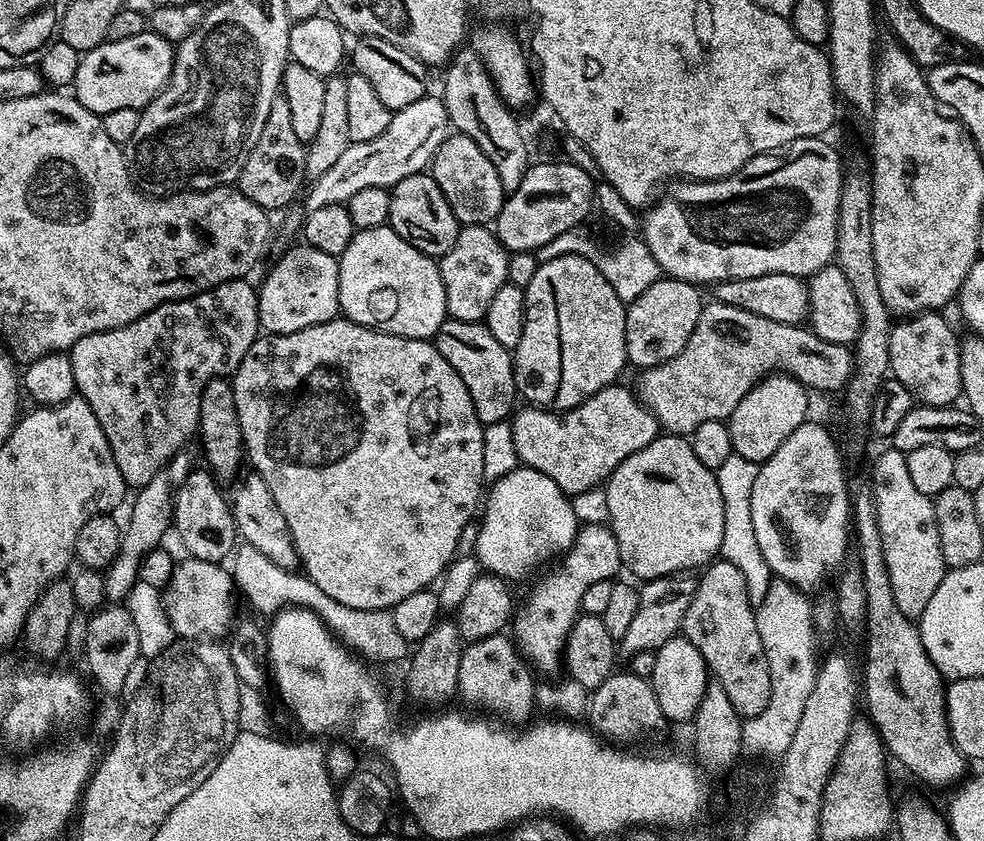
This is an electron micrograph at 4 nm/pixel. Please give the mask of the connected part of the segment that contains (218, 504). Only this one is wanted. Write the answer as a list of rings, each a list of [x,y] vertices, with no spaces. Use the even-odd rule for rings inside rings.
[[[193,470],[175,489],[172,509],[174,532],[180,535],[189,557],[220,564],[233,555],[238,544],[238,529],[229,497],[220,489],[221,481],[211,471],[203,471]]]

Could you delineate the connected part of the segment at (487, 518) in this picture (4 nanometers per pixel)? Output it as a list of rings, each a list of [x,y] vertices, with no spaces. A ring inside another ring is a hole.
[[[517,466],[513,472],[491,485],[483,501],[479,520],[480,529],[476,532],[474,555],[480,561],[480,567],[485,573],[503,576],[509,582],[530,575],[539,564],[544,564],[547,560],[555,561],[572,547],[578,531],[578,521],[568,493],[561,490],[553,480],[546,478],[546,474],[523,466]]]

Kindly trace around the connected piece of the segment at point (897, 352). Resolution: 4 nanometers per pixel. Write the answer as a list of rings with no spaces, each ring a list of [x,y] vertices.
[[[936,310],[918,312],[915,316],[893,323],[892,332],[888,335],[888,370],[891,379],[902,382],[902,386],[906,386],[906,390],[910,390],[912,397],[920,404],[946,408],[955,405],[964,391],[960,369],[962,340],[940,316],[943,315]]]

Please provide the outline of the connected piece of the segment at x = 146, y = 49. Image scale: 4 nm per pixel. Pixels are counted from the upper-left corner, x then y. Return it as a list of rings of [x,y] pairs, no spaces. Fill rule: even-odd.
[[[154,31],[134,34],[134,38],[108,40],[81,55],[74,81],[76,101],[101,118],[110,110],[143,110],[167,86],[173,63],[173,41]]]

